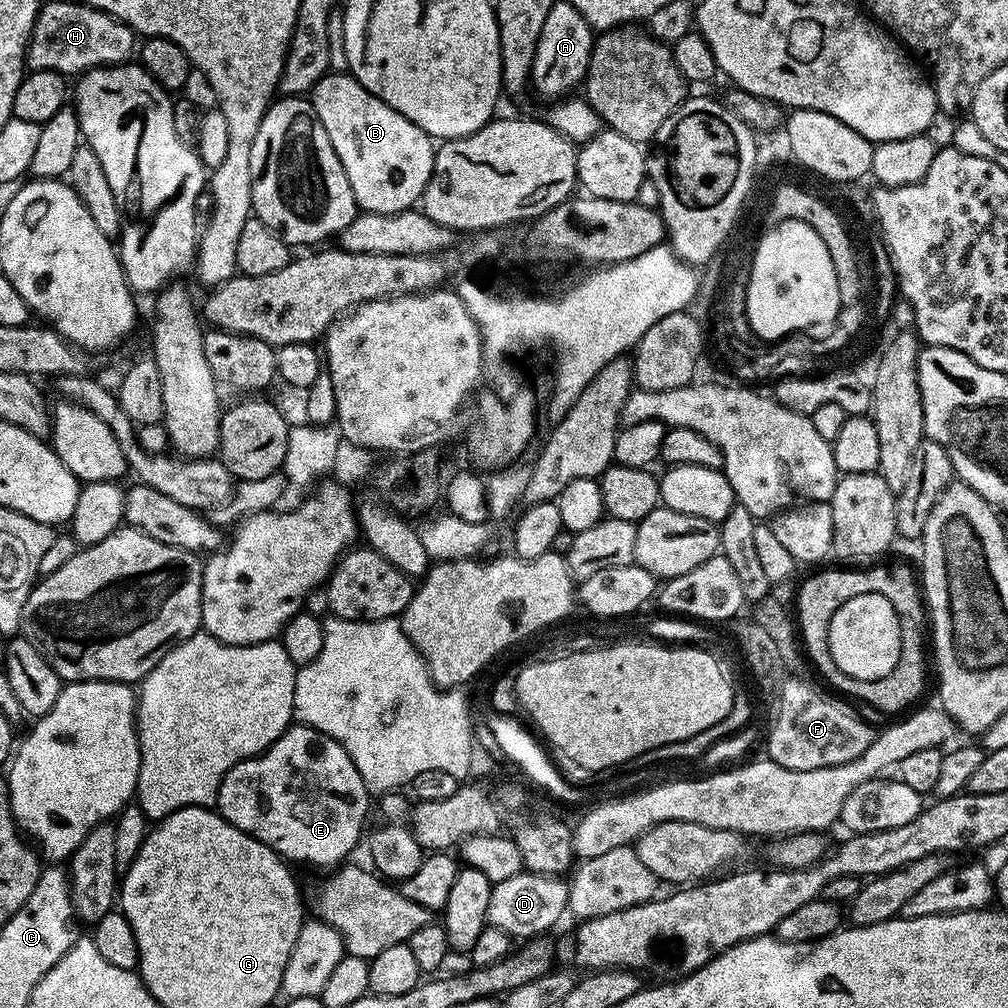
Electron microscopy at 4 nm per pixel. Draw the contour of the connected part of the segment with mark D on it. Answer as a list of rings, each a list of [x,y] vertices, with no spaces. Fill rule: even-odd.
[[[521,870],[506,882],[493,884],[488,907],[488,924],[501,928],[509,937],[531,938],[547,933],[568,912],[568,886],[561,877]]]

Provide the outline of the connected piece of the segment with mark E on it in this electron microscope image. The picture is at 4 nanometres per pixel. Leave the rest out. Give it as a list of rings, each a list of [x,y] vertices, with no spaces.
[[[296,722],[266,751],[238,762],[228,771],[220,783],[215,807],[229,824],[248,833],[267,848],[274,849],[276,855],[285,861],[293,865],[313,864],[316,868],[332,870],[351,857],[348,855],[355,850],[360,835],[361,840],[365,835],[368,799],[368,785],[362,774],[358,774],[354,762],[350,762],[350,754],[346,754],[346,750],[334,742],[334,738]]]

